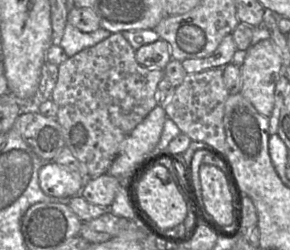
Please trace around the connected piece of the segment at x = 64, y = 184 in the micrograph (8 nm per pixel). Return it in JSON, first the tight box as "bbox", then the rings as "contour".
{"bbox":[39,162,85,198],"contour":[[[50,162],[39,170],[39,184],[42,191],[57,198],[71,198],[79,195],[85,183],[85,178],[79,173],[73,173],[66,167]]]}

